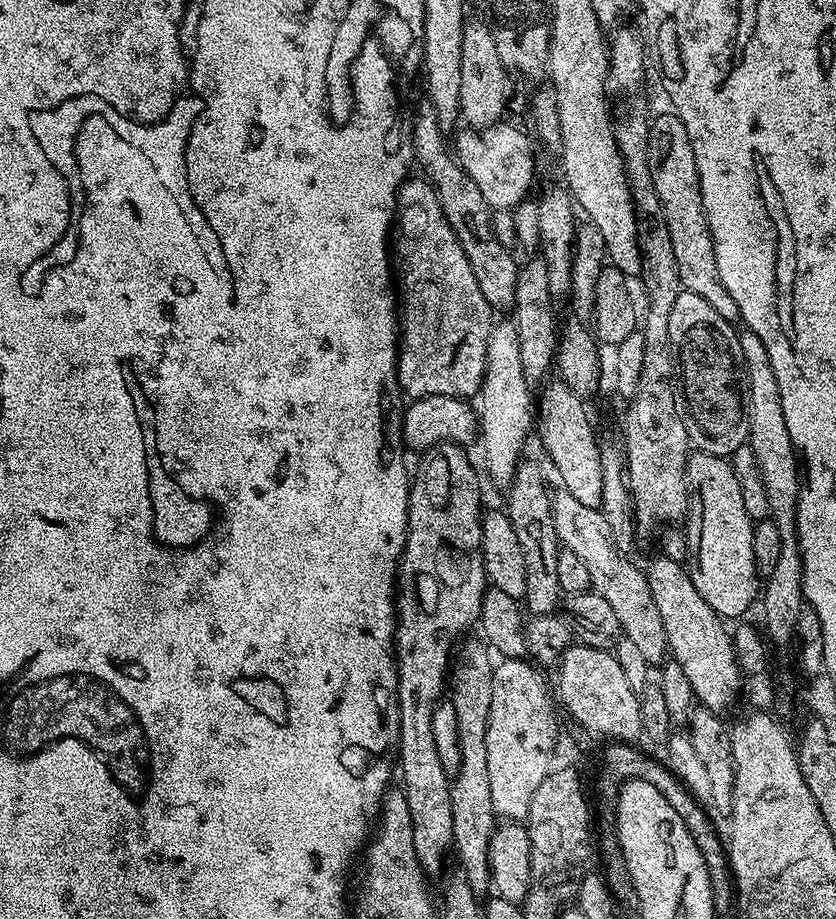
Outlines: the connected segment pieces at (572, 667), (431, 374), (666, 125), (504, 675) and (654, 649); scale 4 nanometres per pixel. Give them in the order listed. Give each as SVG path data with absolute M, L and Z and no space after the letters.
M583 642L573 643L559 657L559 672L560 700L575 723L581 724L589 733L601 732L604 736L613 736L611 739L616 742L641 739L641 697L628 685L626 674L611 651L589 648Z
M405 179L400 186L398 197L398 219L394 224L394 232L400 235L400 268L404 271L404 300L402 296L402 331L398 336L398 363L396 365L396 378L398 388L405 397L417 398L428 395L450 395L459 398L472 398L480 391L484 383L484 367L488 362L488 341L486 337L492 333L494 323L494 309L491 304L486 302L482 290L478 286L478 278L474 278L474 270L470 270L470 262L462 250L460 240L456 237L455 227L446 218L446 214L440 205L440 199L436 189L432 187L427 179L412 180Z
M669 114L651 117L648 165L654 178L654 190L658 190L662 223L670 234L670 243L674 245L674 262L678 262L681 289L690 294L698 294L698 298L706 298L706 302L710 302L710 306L714 306L714 310L718 310L718 314L726 318L726 322L735 325L740 320L740 311L734 298L730 298L730 290L726 290L726 286L722 284L712 231L702 202L698 162L694 158L690 134L680 116Z
M504 658L495 665L492 674L490 718L486 730L486 774L490 778L492 811L508 822L520 822L527 817L534 790L542 786L554 768L556 712L552 709L543 678L528 662L524 658Z
M557 492L552 500L552 517L561 545L567 551L578 554L582 562L586 562L592 588L599 596L606 598L606 602L610 602L614 609L614 614L618 614L621 633L630 642L634 642L634 646L638 646L638 651L649 665L663 665L669 655L666 626L662 622L662 614L658 614L647 575L643 571L639 572L631 564L631 559L618 550L611 536L610 524L606 522L600 508L582 506L582 502L578 502L578 498L568 492Z

